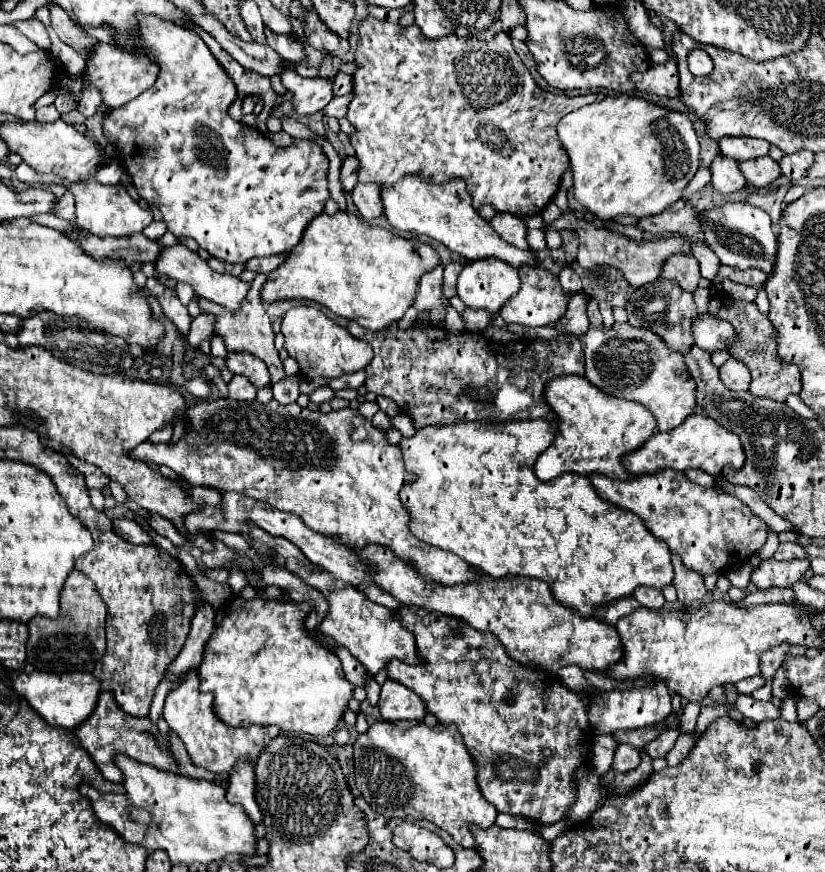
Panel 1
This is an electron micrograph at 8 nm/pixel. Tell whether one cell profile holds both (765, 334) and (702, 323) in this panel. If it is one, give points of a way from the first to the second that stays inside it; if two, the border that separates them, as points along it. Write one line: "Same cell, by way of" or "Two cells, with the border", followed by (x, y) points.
Two cells, with the border (708, 312), (712, 312), (712, 315), (728, 320), (732, 324), (735, 338), (727, 344), (727, 350)

